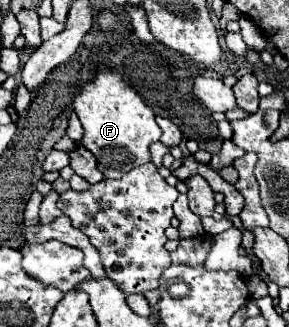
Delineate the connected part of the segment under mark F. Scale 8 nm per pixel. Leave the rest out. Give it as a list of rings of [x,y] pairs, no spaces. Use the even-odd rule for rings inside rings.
[[[103,67],[75,99],[75,113],[85,129],[81,143],[95,155],[97,167],[105,179],[117,179],[131,167],[151,161],[149,147],[159,141],[161,129],[155,121],[153,109],[143,103],[121,75]]]

